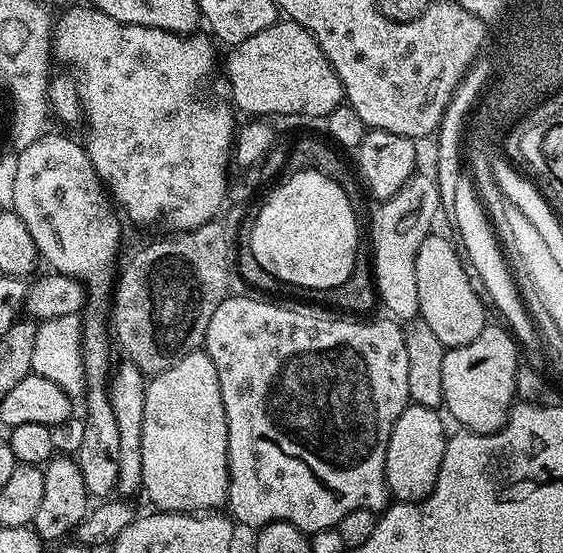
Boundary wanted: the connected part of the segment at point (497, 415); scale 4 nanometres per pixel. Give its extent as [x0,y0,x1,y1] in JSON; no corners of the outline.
[442,324,518,434]

